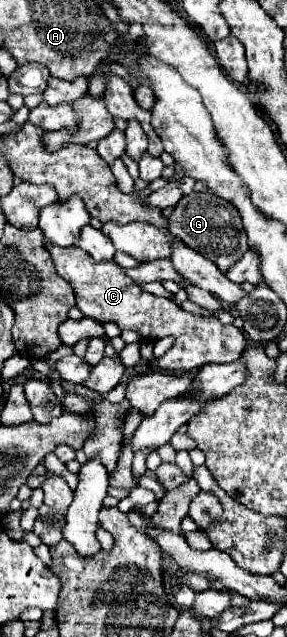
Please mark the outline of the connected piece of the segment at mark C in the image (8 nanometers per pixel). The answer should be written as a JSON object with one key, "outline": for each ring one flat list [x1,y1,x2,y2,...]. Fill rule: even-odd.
{"outline":[[46,247,54,259,56,271,64,277,76,293,76,305,84,317,92,317,100,323,114,321,122,331,132,329,146,341,158,341,162,337,174,337,174,345,158,359,158,365,166,373,188,373,194,367,206,363,232,363,238,361,246,337,234,325,224,325,218,317,196,317,180,309,174,301,166,297,156,297,142,291,114,261,94,263,86,251,78,247]]}

